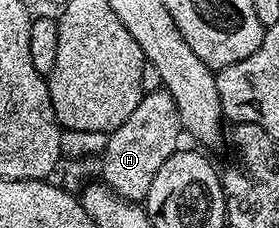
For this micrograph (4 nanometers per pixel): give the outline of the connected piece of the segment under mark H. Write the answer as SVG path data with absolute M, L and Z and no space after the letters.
M164 91L144 94L139 107L109 134L107 147L99 156L100 180L124 201L144 202L147 191L151 191L151 179L155 179L159 167L167 163L169 156L177 152L180 137L183 137L183 130L175 99Z

